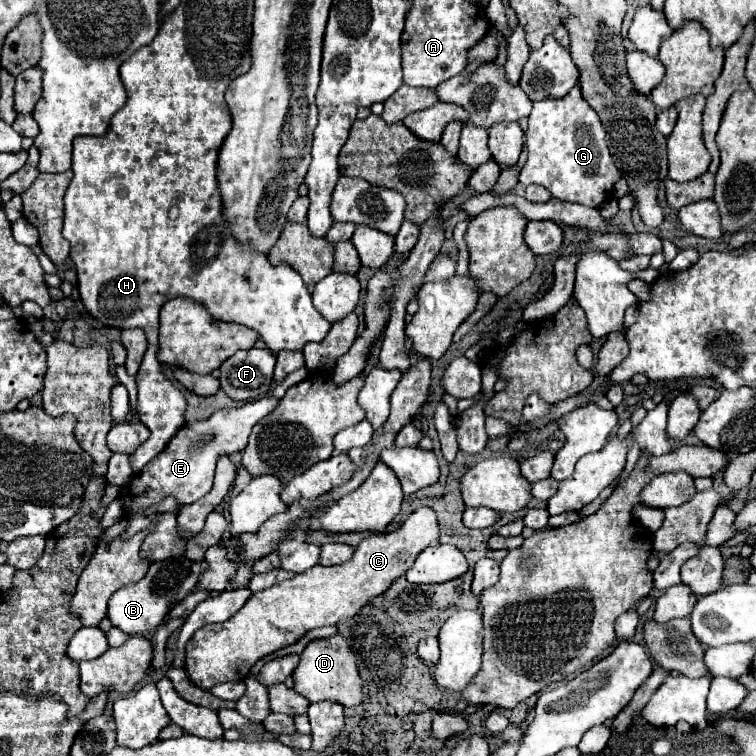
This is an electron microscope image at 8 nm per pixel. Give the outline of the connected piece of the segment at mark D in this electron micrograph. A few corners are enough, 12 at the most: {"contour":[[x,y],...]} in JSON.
{"contour":[[340,634],[300,654],[294,690],[310,702],[362,702],[354,652]]}

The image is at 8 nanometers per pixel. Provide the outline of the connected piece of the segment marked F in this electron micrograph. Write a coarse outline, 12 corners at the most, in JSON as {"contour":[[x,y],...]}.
{"contour":[[238,350],[220,366],[232,400],[270,392],[276,356]]}

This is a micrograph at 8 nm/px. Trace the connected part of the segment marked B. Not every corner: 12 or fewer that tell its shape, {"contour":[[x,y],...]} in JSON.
{"contour":[[152,562],[110,598],[128,636],[152,632],[198,586],[204,562]]}

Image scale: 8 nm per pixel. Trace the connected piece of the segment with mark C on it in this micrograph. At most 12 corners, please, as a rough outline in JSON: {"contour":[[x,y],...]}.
{"contour":[[418,508],[348,562],[252,594],[190,638],[202,690],[352,618],[438,536]]}

